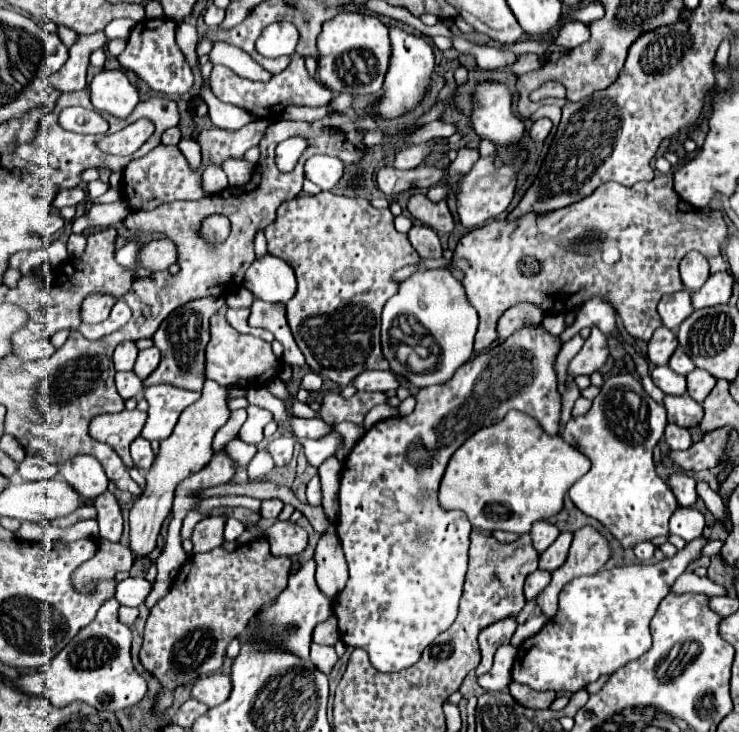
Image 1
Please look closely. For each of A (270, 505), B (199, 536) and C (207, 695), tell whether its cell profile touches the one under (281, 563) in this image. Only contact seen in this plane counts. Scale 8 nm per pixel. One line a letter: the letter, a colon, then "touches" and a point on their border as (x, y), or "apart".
A: apart
B: touches (207, 550)
C: touches (208, 674)

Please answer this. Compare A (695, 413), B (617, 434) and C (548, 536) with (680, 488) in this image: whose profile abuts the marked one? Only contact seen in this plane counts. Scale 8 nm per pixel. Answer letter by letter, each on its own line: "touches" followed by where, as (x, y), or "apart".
A: apart
B: touches (674, 495)
C: apart

